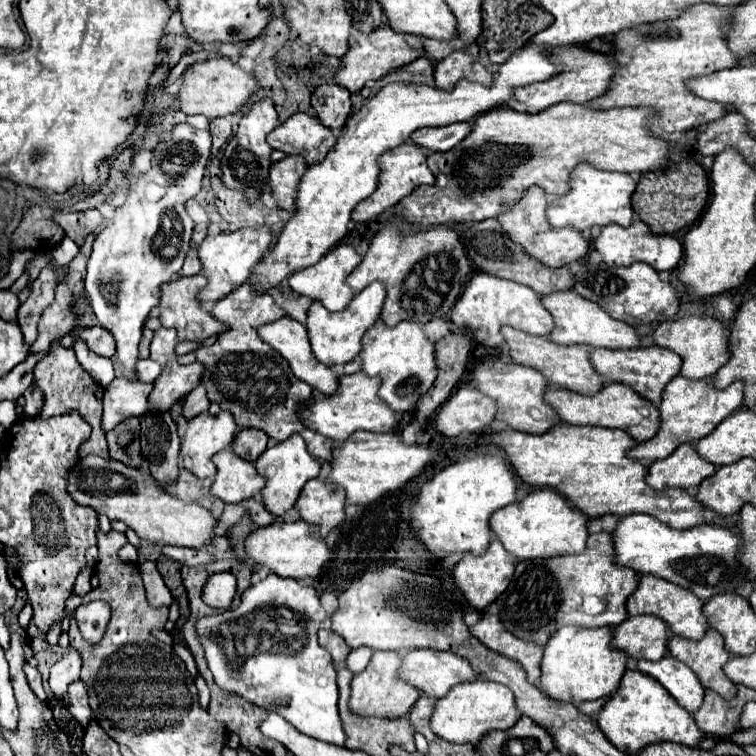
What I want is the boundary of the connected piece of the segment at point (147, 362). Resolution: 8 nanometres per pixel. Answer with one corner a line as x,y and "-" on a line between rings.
148,357
148,359
140,359
140,361
138,361
136,371
138,371
138,379
148,383
148,381
156,381
156,379
158,379
158,375
162,373
162,365
156,363
156,361
152,361
152,359

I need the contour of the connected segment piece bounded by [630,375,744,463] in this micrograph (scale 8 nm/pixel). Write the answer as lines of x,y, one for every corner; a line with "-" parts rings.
678,375
666,385
662,403
658,407
660,417
662,417
660,431
650,441
638,443
638,447
630,451
630,457
640,459
642,463
666,459
678,445
686,441
700,441
708,433
712,433
720,421
724,421
728,415
738,411
742,405
744,405
744,383
742,381
734,381
726,389
716,389
712,377
692,381
688,377

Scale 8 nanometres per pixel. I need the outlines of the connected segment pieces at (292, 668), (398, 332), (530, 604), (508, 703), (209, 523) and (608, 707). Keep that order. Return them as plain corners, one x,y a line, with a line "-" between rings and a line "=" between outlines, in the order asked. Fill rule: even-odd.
270,573
266,579
262,579
260,583
248,587
248,591
242,595
242,603
238,609
226,609
224,613
216,613
216,615
210,615
206,619
198,619
198,635
200,635
200,643
204,645
204,651
206,651
206,661
208,661
208,667
214,675
214,681
224,689
224,691
230,691
234,695
242,695
244,699
250,699
252,703
258,703
260,707
276,707
276,711
286,719
290,721
298,731
314,737
314,739
320,739
320,741
326,741
326,743
334,743
334,745
344,745
346,743
346,733
342,729
342,721
338,717
338,687
336,687
336,669
332,665
332,659
330,659
330,653
326,649
322,649
316,641
316,631
320,629
322,621
326,619
326,611
324,607
320,605
320,595
314,587
308,587
308,585
302,585
300,581
296,579
288,579
288,577
278,577
274,573
-
292,613
292,619
294,619
294,613
302,613
304,615
304,645
288,645
288,617
=
378,319
364,335
360,359
366,375
382,377
382,387
378,391
380,399
398,413
412,409
416,401
432,387
438,375
434,343
426,337
424,327
414,321
400,321
398,325
390,327
=
600,531
588,537
582,553
518,561
514,579
500,599
500,619
512,635
544,645
564,625
620,625
628,617
626,599
636,587
638,573
616,565
614,537
608,531
=
476,679
474,683
460,683
458,687
452,687
450,695
438,699
434,705
434,715
430,725
438,737
450,743
478,745
490,731
494,729
508,731
510,727
514,727
518,717
520,711
516,707
510,687
488,679
=
84,457
68,475
68,491
76,503
92,507
96,513
106,515
108,519
124,521
128,527
136,531
138,537
152,543
166,543
176,547
194,547
200,549
210,545
216,537
218,521
216,517
204,509
200,503
186,503
180,497
172,495
166,487
158,485
158,481
150,473
142,473
140,469
132,469
114,459
102,457
=
638,669
624,673
620,687
616,689
616,693
612,693
612,697
600,711
598,727
614,747
628,755
638,753
650,743
674,741
686,747
698,747
706,739
698,729
692,713
686,711
678,701
674,701
674,697
656,679
650,679

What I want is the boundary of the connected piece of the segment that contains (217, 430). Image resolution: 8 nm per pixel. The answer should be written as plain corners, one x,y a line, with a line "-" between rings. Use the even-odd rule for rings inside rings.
220,411
218,415
200,413
188,421
188,429
182,441
182,465
194,475
214,477
216,467
212,455
222,449
232,449
238,425
230,411

